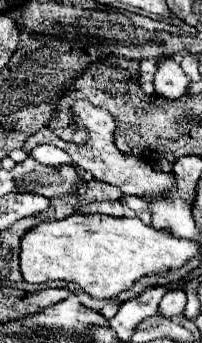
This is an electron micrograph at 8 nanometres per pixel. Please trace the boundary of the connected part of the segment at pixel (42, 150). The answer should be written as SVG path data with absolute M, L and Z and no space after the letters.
M39 144L35 146L31 152L29 152L35 160L39 160L41 164L47 164L47 166L59 166L59 164L71 164L71 158L55 148L55 146L45 146L45 144Z

